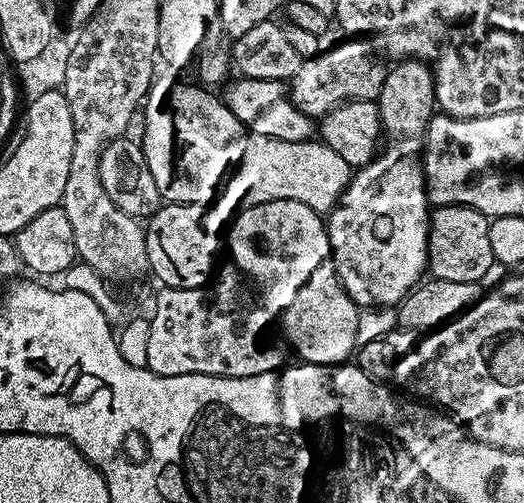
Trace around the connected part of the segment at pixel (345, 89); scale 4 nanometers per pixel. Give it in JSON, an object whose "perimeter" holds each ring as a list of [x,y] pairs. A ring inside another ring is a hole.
{"perimeter":[[[362,38],[347,41],[322,50],[317,56],[304,58],[297,73],[288,82],[288,97],[302,114],[319,119],[345,101],[375,101],[384,86],[388,70],[371,55],[372,44]]]}

